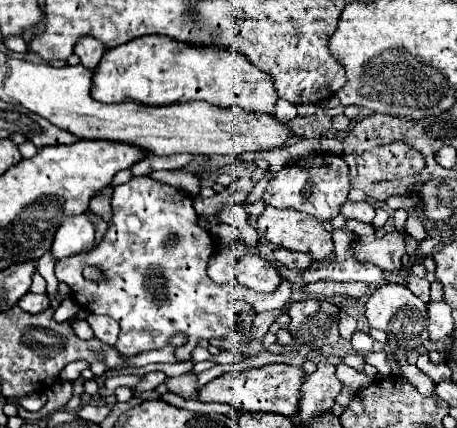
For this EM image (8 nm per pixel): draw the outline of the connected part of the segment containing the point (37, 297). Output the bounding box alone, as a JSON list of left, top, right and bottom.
[17,292,49,314]

